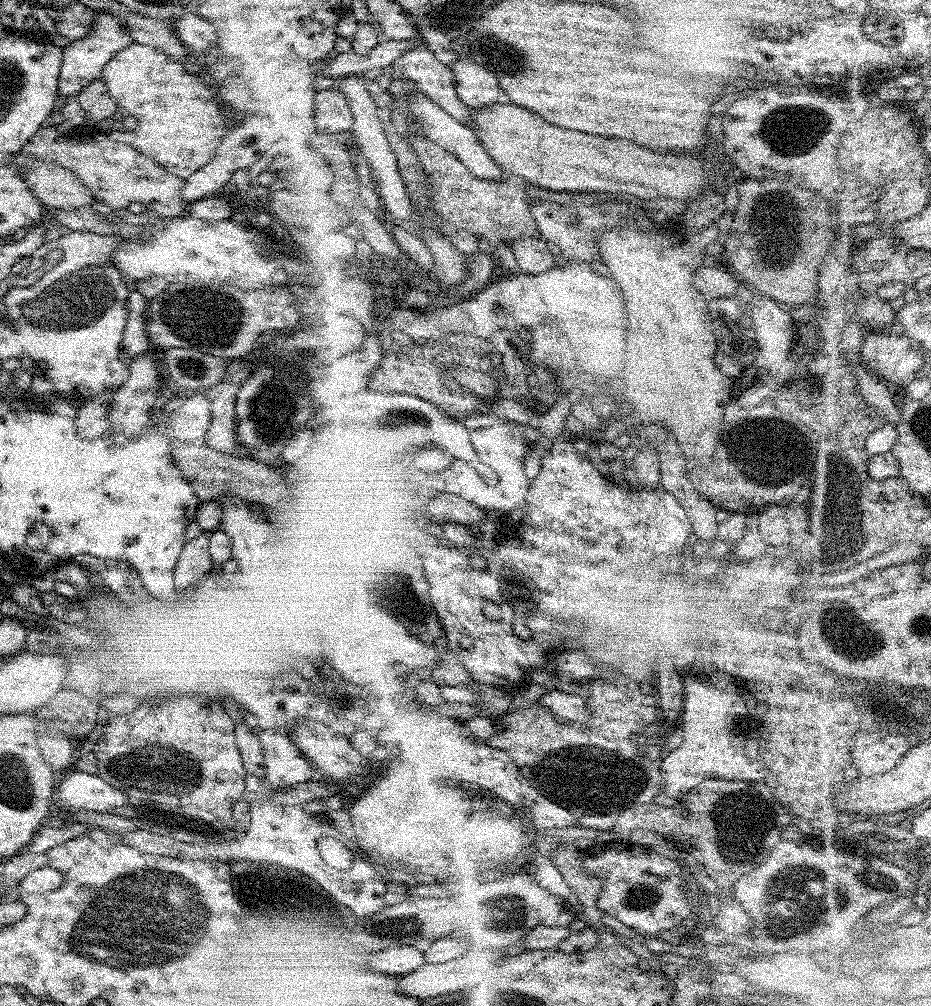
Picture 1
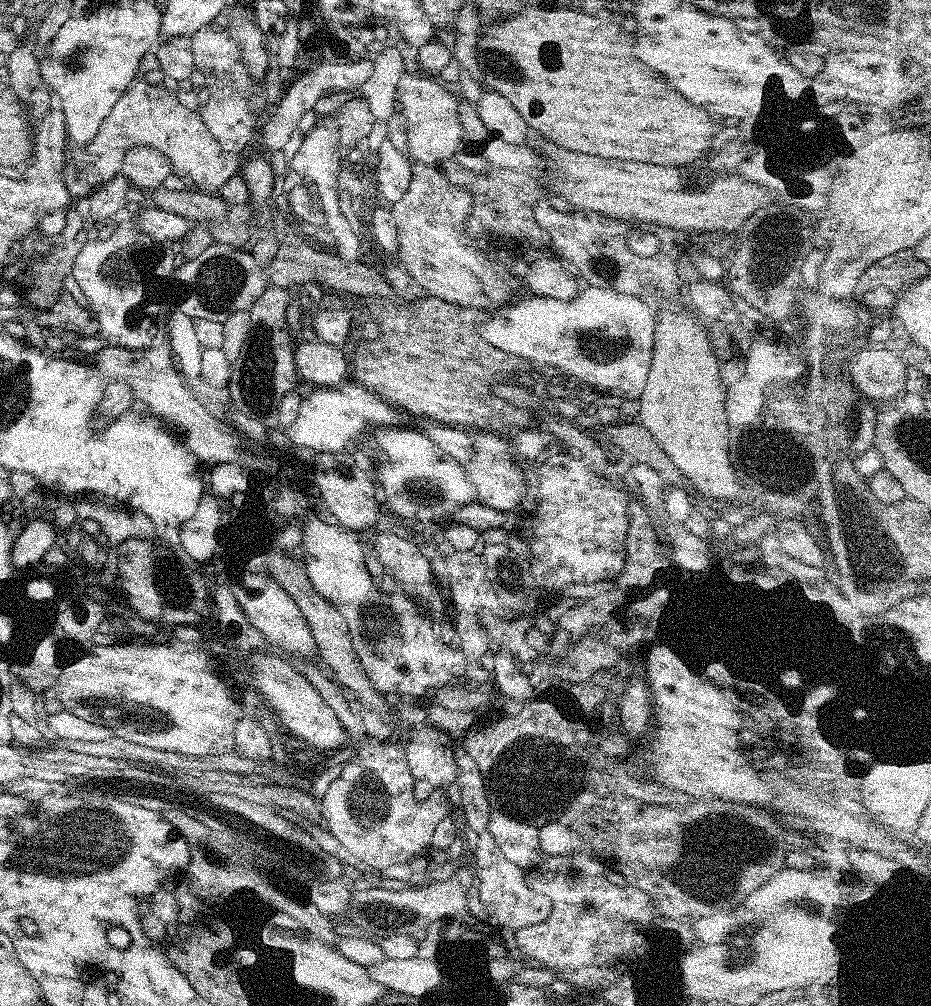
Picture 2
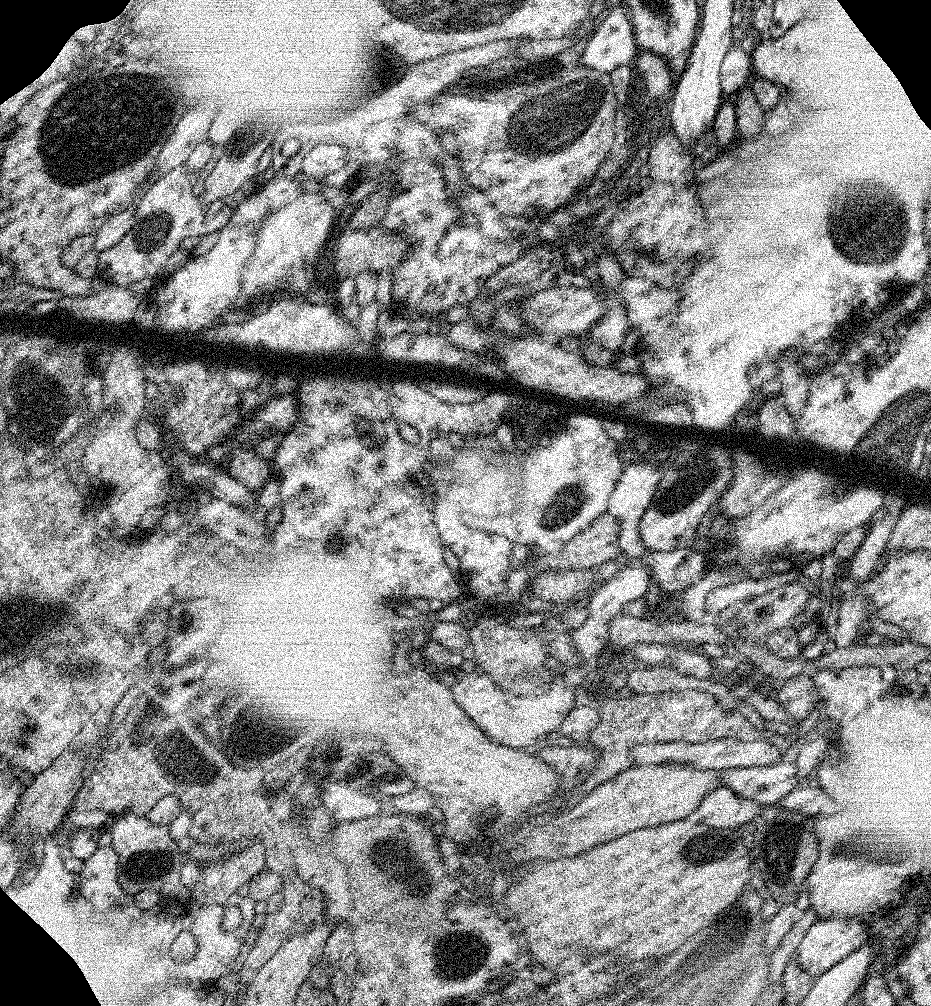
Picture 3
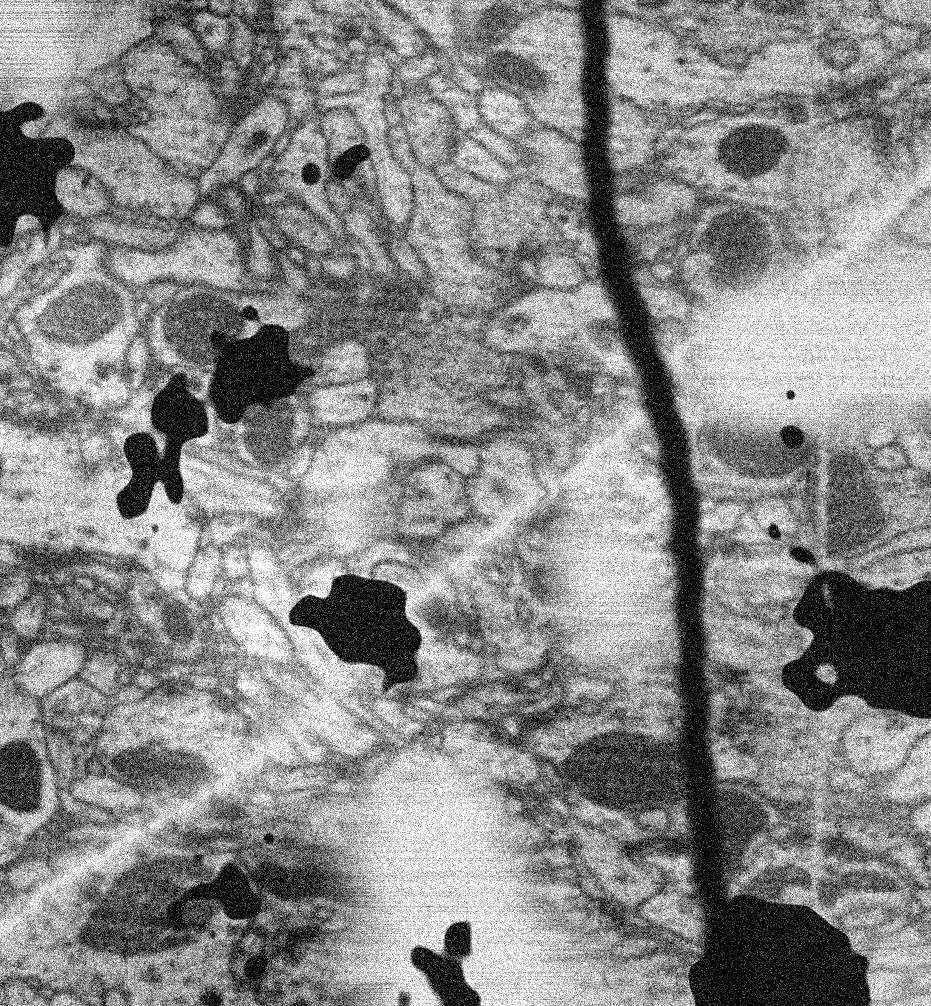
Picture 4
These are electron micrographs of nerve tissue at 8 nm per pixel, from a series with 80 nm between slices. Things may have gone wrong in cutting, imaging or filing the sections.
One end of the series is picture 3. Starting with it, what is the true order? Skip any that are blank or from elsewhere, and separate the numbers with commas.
3, 1, 4, 2

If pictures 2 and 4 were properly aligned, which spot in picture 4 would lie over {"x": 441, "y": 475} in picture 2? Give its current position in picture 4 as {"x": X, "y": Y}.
{"x": 453, "y": 497}

